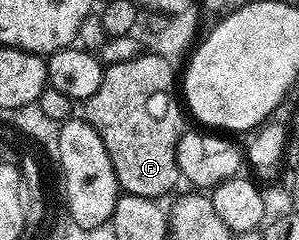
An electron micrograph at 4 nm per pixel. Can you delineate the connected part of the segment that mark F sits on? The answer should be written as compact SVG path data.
M146 51L127 62L107 64L96 95L84 103L84 120L100 135L123 194L162 199L180 182L176 151L184 132L184 109L179 94L174 94L174 73L175 66Z

